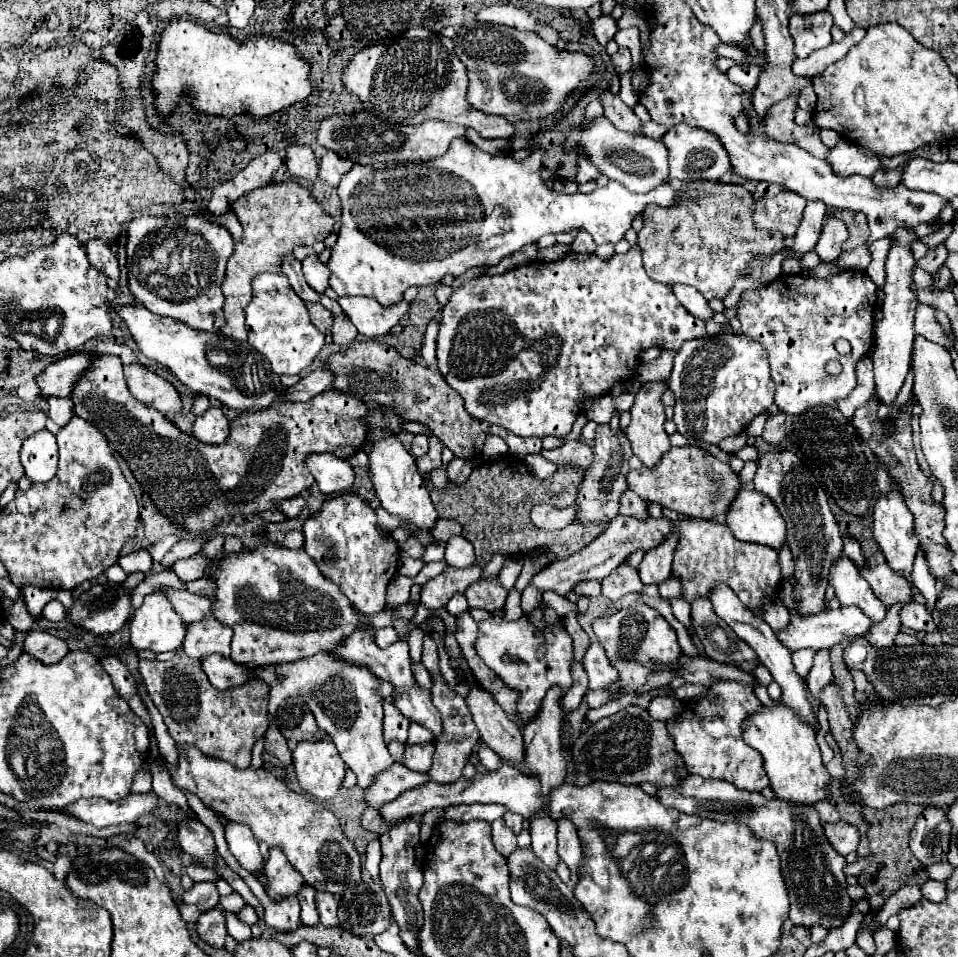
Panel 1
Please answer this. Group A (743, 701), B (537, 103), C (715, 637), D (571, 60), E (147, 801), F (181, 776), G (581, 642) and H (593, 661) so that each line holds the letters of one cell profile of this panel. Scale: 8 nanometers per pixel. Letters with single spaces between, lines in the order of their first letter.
A
B D
C
E
F
G
H

